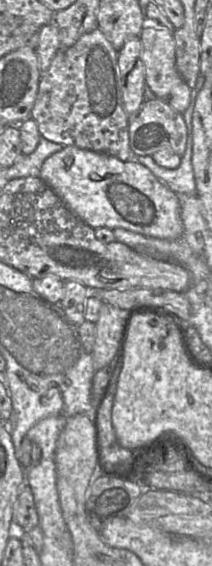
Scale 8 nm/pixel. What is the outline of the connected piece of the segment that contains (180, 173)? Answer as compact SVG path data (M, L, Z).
M188 134L187 147L181 155L181 163L177 168L169 169L158 165L151 155L138 156L131 152L127 161L138 162L147 167L159 180L176 193L196 195L194 172L191 163L192 136Z

